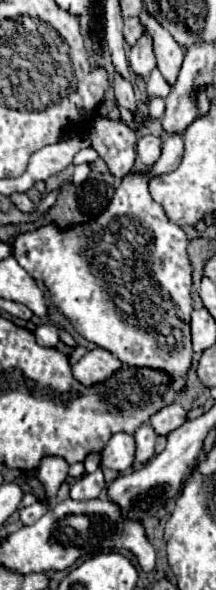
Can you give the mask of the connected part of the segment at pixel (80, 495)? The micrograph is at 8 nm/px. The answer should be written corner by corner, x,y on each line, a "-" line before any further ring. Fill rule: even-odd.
95,470
93,474
85,474
79,480
75,480
69,490
69,496
73,500
91,500
97,498
103,492
103,488
105,488
103,474
101,470

